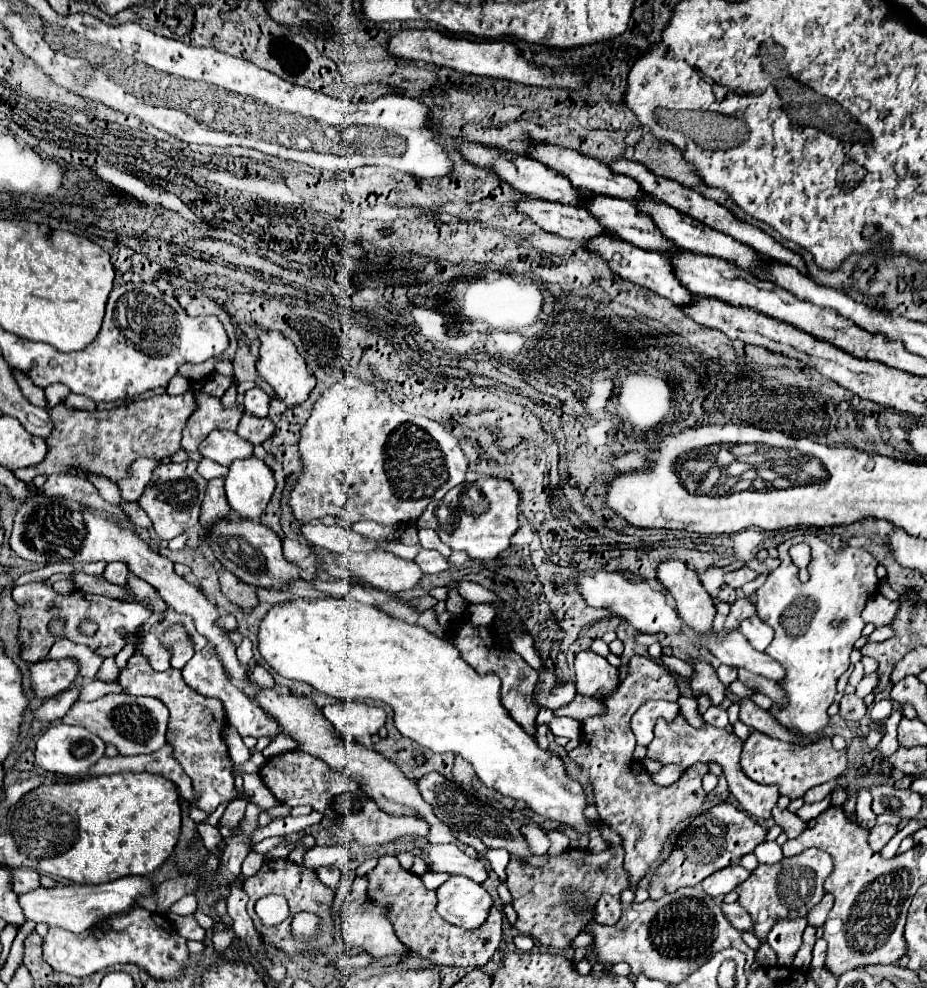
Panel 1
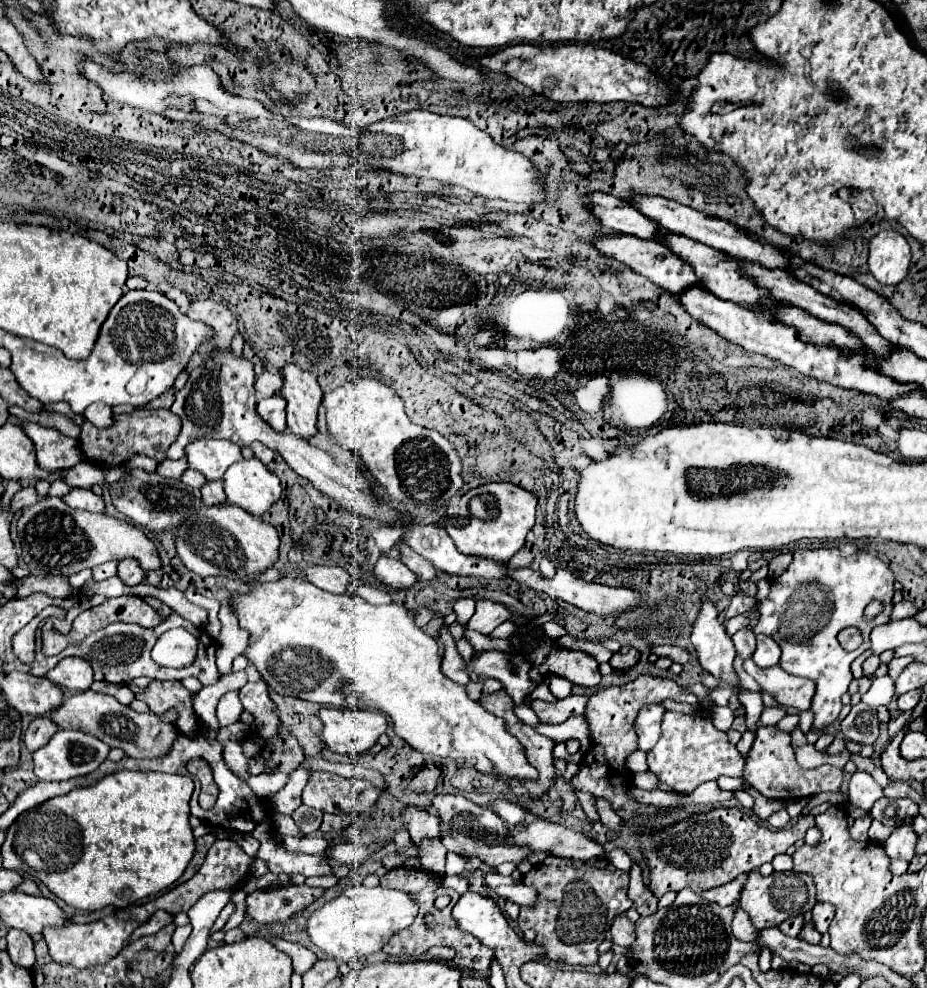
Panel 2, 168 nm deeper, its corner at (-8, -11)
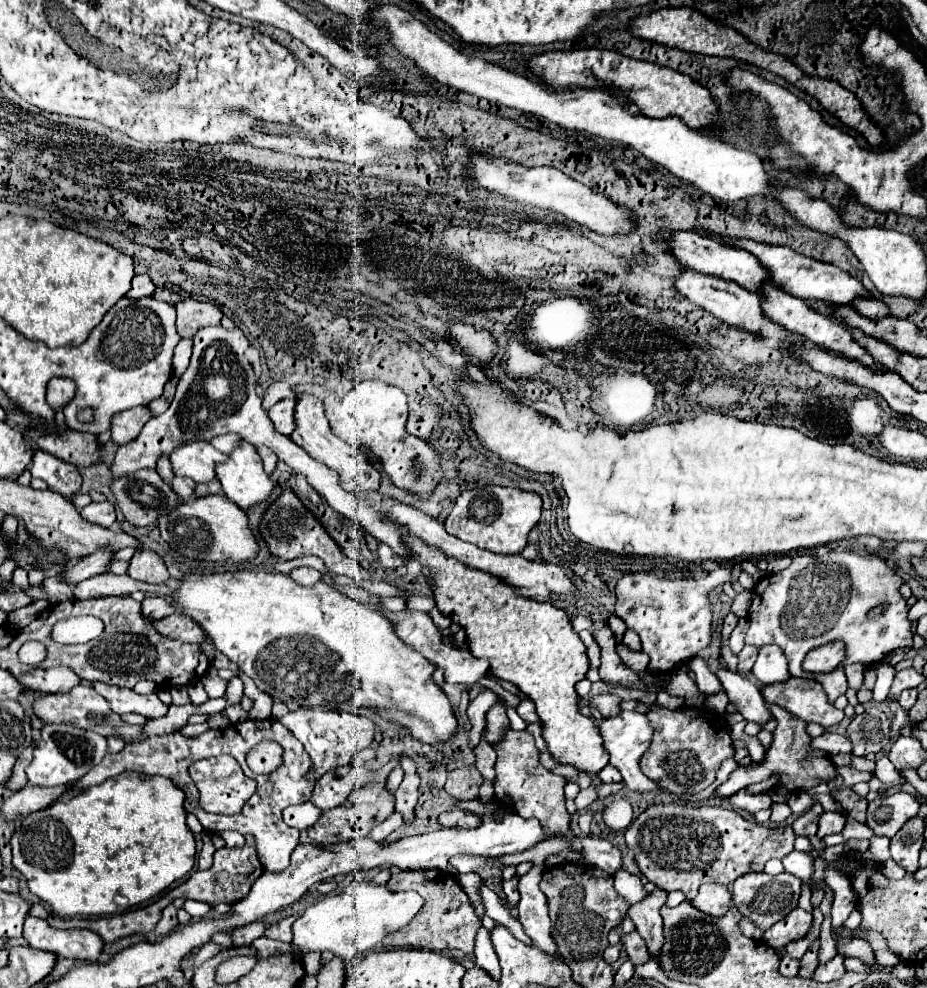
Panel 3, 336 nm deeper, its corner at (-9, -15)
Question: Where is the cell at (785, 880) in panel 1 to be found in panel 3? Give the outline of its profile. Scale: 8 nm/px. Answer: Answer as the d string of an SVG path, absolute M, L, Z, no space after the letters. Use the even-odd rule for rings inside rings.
M760 872L760 874L750 874L750 876L740 876L732 886L732 900L740 912L744 908L742 916L750 918L764 932L774 922L788 916L790 910L798 908L796 892L802 892L802 880L798 880L796 876L792 876L788 872L782 872L778 876L770 876L770 874Z

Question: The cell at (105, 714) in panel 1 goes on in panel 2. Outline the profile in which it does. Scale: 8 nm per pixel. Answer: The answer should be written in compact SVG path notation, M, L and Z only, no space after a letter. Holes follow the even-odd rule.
M85 690L67 698L59 708L49 714L49 718L63 730L77 728L97 736L111 748L123 748L125 754L131 758L159 758L169 752L173 740L177 738L175 726L161 722L155 714L139 714L129 706L117 702L113 696L93 690Z

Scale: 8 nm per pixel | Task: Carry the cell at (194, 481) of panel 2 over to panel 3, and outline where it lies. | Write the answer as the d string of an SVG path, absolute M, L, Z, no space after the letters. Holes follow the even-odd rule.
M180 476L180 478L174 478L174 480L172 480L172 488L174 488L174 492L176 492L182 500L188 500L188 498L192 498L192 496L194 496L196 482Z

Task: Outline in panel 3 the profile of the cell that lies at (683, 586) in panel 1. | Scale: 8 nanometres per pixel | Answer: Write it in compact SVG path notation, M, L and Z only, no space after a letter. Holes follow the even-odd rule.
M718 660L716 676L722 682L722 688L726 690L726 696L730 698L730 702L736 706L736 710L746 720L758 722L762 726L764 722L768 722L772 718L770 712L766 710L766 704L762 700L760 688L752 680L730 672L722 660Z

